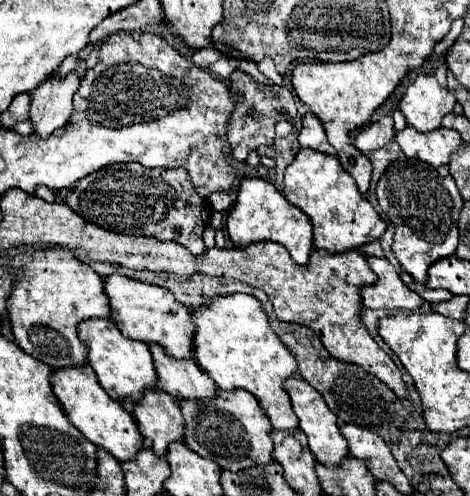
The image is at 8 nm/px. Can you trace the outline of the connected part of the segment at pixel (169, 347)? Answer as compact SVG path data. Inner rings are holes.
M110 274L104 278L104 292L110 300L110 318L120 332L128 338L142 342L156 342L174 358L192 358L192 332L190 310L178 302L166 288L132 280L122 274Z

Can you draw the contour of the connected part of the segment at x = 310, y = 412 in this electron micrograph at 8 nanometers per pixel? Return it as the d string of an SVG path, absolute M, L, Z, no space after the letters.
M290 376L284 380L284 390L288 392L290 400L292 400L292 408L300 420L300 430L306 434L308 438L308 448L310 452L316 456L318 462L322 462L328 468L334 468L338 462L342 462L342 458L346 458L348 454L348 442L346 438L340 434L340 428L336 424L336 416L332 414L332 410L326 406L324 398L300 376Z

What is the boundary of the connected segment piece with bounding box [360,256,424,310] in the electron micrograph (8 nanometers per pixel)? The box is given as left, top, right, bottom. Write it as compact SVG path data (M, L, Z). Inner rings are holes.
M368 256L368 266L378 276L372 286L360 288L362 304L368 308L400 308L400 310L418 310L422 306L422 298L412 292L396 274L392 264L386 258Z

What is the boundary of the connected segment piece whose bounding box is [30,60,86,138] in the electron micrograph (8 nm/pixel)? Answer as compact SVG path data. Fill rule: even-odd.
M80 60L78 68L64 78L48 78L32 92L30 120L34 122L34 132L40 138L48 138L52 130L62 128L72 114L72 96L80 88L82 76L86 72L86 62Z

